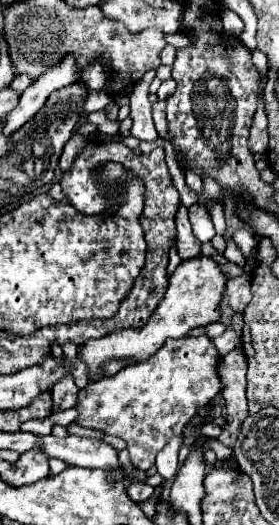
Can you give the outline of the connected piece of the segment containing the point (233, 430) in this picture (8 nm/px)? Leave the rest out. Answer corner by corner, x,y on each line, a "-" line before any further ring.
233,349
227,353
219,363
219,375
223,381
223,399
227,407
227,425
223,427
219,441
227,447
235,445
239,427
247,413
247,399
245,399
245,373
247,373
247,359
241,349

